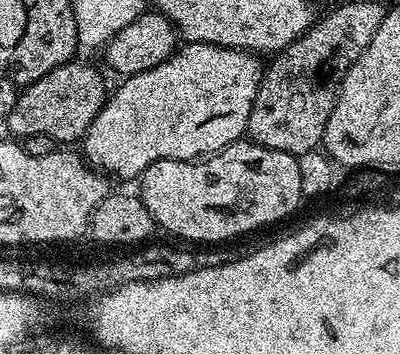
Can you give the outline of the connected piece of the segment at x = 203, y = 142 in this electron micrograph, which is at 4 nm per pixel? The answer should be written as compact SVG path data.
M184 43L170 58L162 61L162 65L154 65L154 69L146 69L146 73L127 76L121 82L124 84L117 91L113 90L109 94L104 101L104 108L98 113L98 117L94 117L90 129L84 134L82 140L82 146L84 146L84 151L82 150L83 158L101 173L107 173L109 176L117 175L120 179L133 178L132 180L135 180L143 175L146 168L154 165L154 161L166 161L167 159L170 161L186 161L187 159L199 161L207 156L216 154L222 149L226 149L231 143L235 143L237 139L245 134L248 126L250 109L254 105L254 97L258 93L262 78L262 63L260 67L260 63L256 59L259 58L253 52L239 51L233 47L219 47L209 43Z

